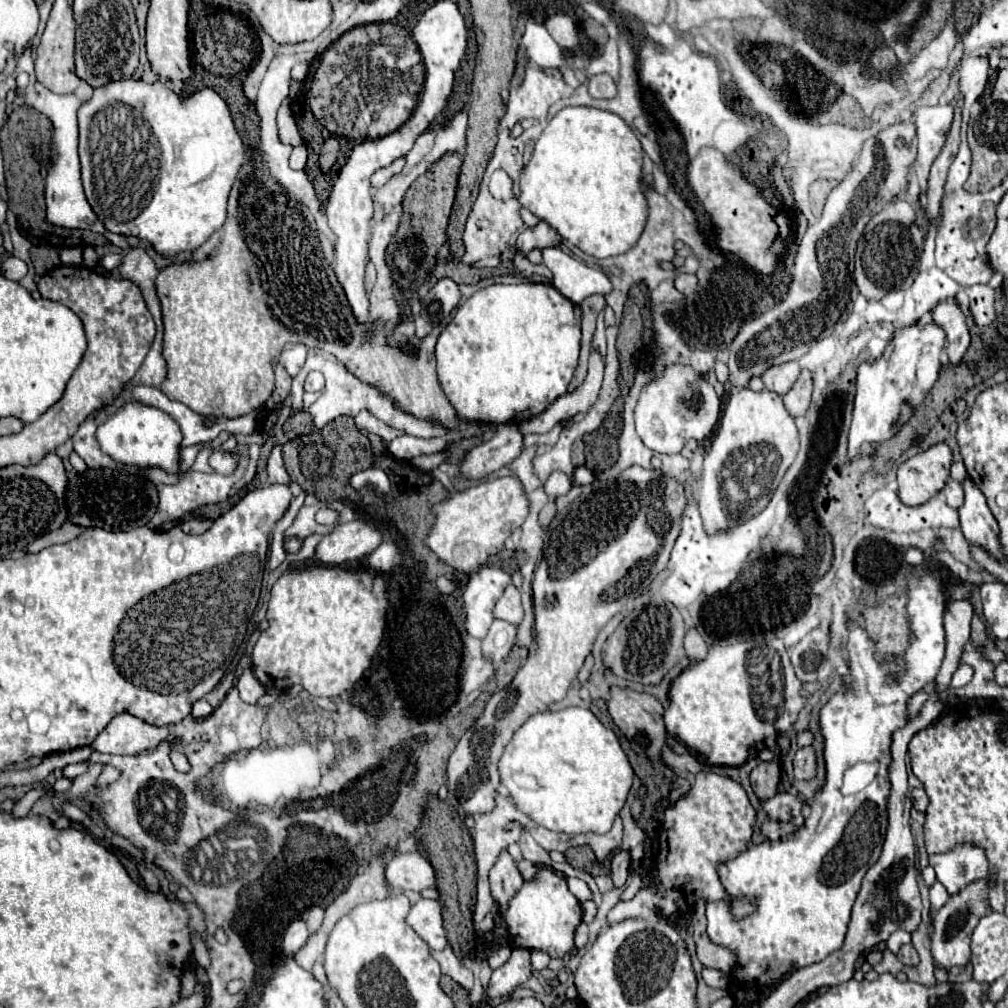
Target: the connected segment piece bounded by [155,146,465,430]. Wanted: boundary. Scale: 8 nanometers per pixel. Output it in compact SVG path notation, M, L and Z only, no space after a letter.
M245 146L245 162L237 174L237 180L231 188L231 194L229 194L229 214L227 214L227 220L225 224L203 244L199 246L191 260L187 262L181 262L181 264L169 264L167 268L163 268L155 280L157 284L157 294L159 294L159 300L161 300L161 306L163 306L163 322L165 322L165 342L163 342L163 354L165 354L165 360L167 360L167 366L169 366L169 374L167 378L163 380L161 384L161 392L169 398L169 400L177 400L177 402L183 402L185 406L189 406L191 410L195 410L197 414L203 414L209 422L213 422L217 416L227 416L227 418L235 418L235 416L245 416L249 412L253 412L255 408L263 406L273 390L275 390L275 376L273 376L273 366L271 366L271 360L291 342L301 342L309 348L317 348L317 350L323 350L327 354L333 354L351 374L355 374L359 380L363 382L369 382L373 386L379 386L379 390L383 390L385 394L389 394L391 398L395 398L397 406L403 408L405 412L411 412L413 416L417 418L425 418L425 420L437 420L441 422L443 426L447 426L449 430L457 430L457 428L465 428L465 422L459 420L459 416L455 414L455 408L447 402L441 386L439 386L439 380L437 380L437 372L435 372L435 342L437 342L437 334L441 332L435 330L433 334L427 334L427 338L421 338L417 344L405 340L401 344L387 344L387 336L381 334L381 328L383 324L377 320L377 322L357 322L355 316L353 316L353 310L347 302L347 296L339 284L339 280L335 278L335 272L333 268L329 266L327 258L323 256L323 250L321 250L321 244L319 244L319 238L317 238L317 230L315 230L315 222L309 214L303 214L303 204L301 200L287 192L281 184L277 184L277 180L271 176L271 170L267 166L267 160L265 160L265 154L261 148L253 148L253 146Z

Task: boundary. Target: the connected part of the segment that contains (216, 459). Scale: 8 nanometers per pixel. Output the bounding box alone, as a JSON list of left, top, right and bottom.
[209,452,237,474]

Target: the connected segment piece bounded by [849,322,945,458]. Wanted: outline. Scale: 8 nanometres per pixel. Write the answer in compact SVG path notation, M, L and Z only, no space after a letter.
M911 324L901 328L899 332L893 334L891 342L887 344L885 354L875 360L873 364L863 362L857 368L857 396L855 396L855 406L853 406L853 420L851 420L851 430L849 430L849 458L857 456L861 452L863 442L883 442L895 434L895 422L901 414L901 408L907 406L907 414L927 396L929 388L937 380L937 374L941 370L941 352L945 348L945 332L939 324Z

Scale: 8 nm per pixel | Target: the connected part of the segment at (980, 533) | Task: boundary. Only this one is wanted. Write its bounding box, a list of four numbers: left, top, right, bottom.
[959,478,1005,562]

